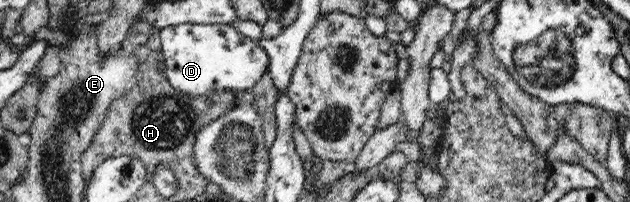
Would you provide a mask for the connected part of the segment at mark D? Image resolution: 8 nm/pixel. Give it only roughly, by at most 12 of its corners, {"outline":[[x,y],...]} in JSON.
{"outline":[[227,24],[159,31],[163,73],[194,99],[251,91],[270,63]]}

